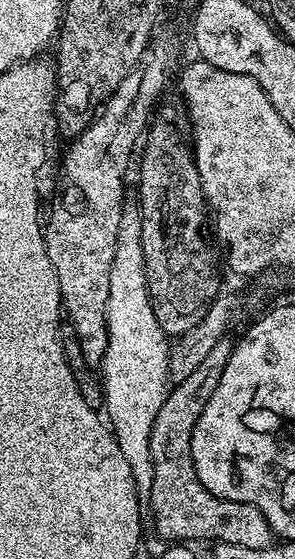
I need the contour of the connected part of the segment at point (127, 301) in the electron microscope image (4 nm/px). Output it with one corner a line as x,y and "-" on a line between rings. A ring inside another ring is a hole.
131,194
123,202
113,266
109,270
107,345
101,365
101,383
109,431
115,435
117,446
121,446
129,470
133,470
135,489
143,502
150,501
153,490
153,454
149,454
149,434
153,430
153,418
157,418
157,410
161,410
169,391
168,351
169,338
153,314
147,289
145,254
141,250
139,197

